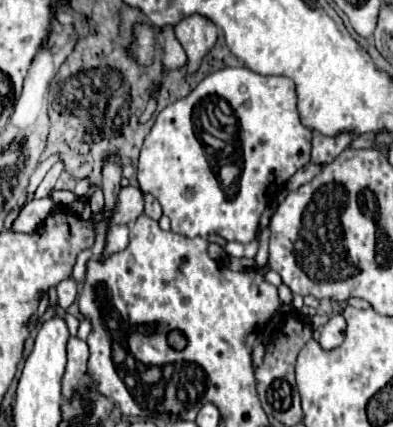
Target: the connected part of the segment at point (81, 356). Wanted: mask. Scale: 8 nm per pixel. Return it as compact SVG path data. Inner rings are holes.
M71 337L67 341L67 369L63 375L63 395L71 399L73 389L79 385L81 377L87 371L87 343L79 337Z

